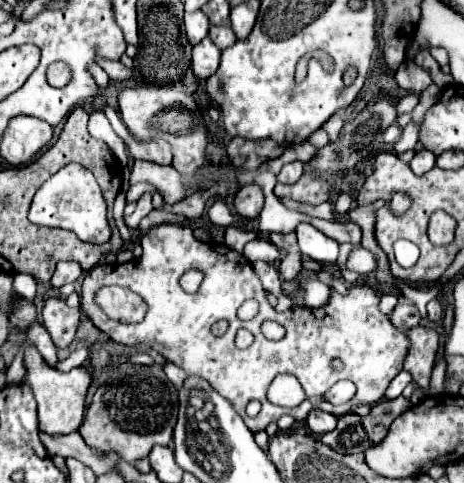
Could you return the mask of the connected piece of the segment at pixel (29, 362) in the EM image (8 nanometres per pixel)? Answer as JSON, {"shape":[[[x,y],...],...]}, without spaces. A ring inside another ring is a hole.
{"shape":[[[34,347],[26,349],[26,375],[24,381],[30,383],[34,397],[38,401],[38,423],[40,423],[40,431],[46,435],[66,435],[72,431],[78,431],[82,417],[84,417],[84,399],[90,387],[90,367],[82,365],[72,369],[70,373],[60,373],[54,371],[52,367],[48,367],[42,357],[38,355],[38,351]]]}

